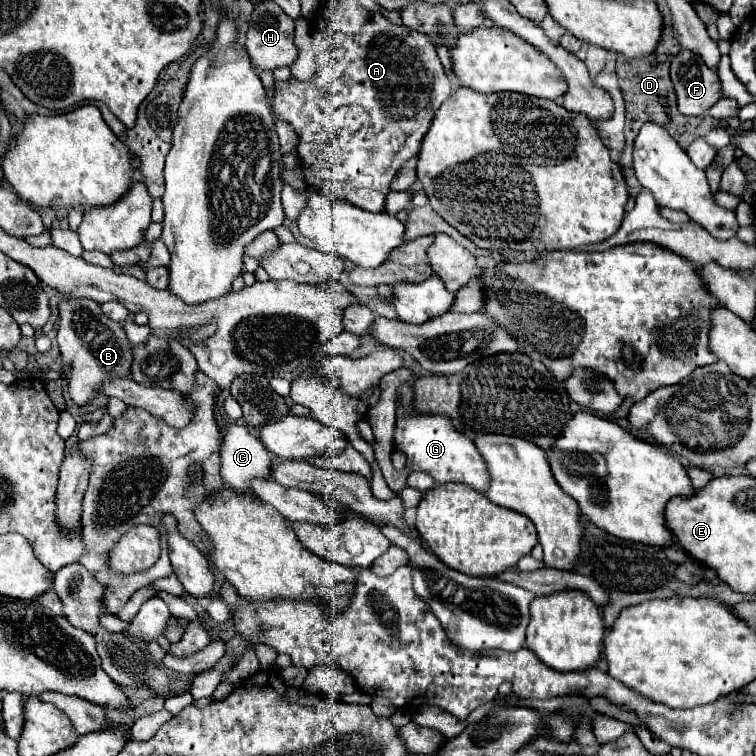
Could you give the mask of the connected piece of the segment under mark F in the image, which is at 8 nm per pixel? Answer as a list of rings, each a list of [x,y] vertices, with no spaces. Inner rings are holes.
[[[682,50],[670,64],[670,78],[678,110],[686,116],[702,116],[720,100],[720,80],[700,58]]]

